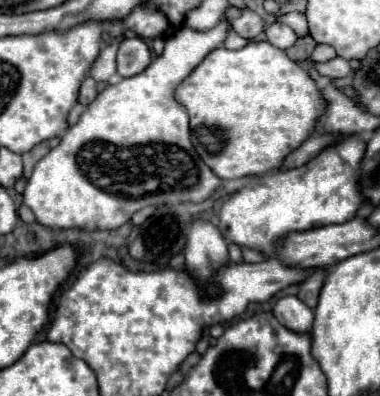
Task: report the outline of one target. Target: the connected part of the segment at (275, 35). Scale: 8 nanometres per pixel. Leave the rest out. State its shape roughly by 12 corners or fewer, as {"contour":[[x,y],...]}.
{"contour":[[270,24],[268,42],[280,50],[290,48],[298,40],[290,26]]}

